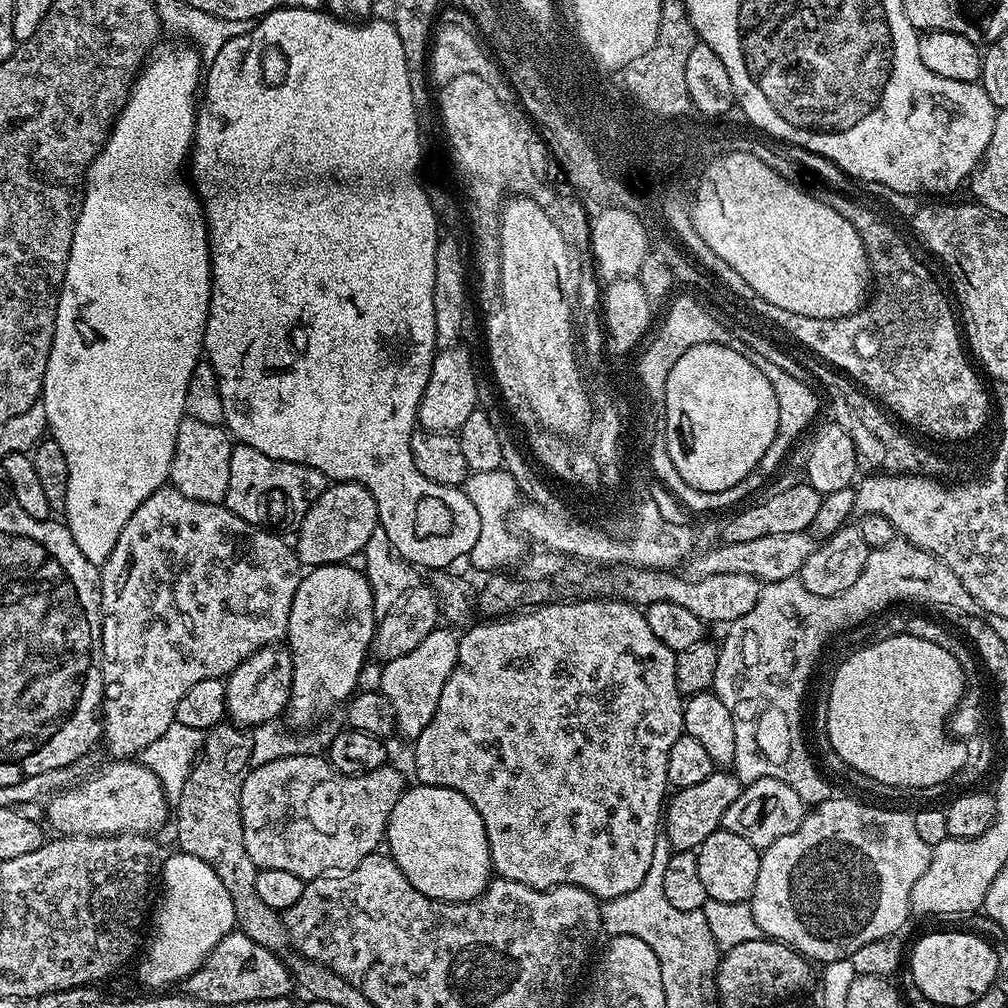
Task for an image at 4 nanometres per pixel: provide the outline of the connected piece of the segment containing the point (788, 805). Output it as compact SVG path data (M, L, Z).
M758 779L747 785L723 815L721 829L750 842L758 849L765 849L777 840L792 834L801 825L806 806L799 789L787 786L777 779Z

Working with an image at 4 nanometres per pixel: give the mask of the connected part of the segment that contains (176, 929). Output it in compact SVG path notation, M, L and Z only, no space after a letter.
M174 852L161 865L162 892L154 906L140 956L138 978L150 990L186 980L204 964L214 946L235 929L234 904L212 867L194 855Z

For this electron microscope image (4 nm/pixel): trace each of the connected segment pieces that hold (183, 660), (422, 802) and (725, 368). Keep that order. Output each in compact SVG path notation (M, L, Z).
M174 487L159 488L134 514L130 514L130 522L122 526L122 534L118 534L118 542L114 542L114 550L106 554L108 560L100 568L100 669L104 671L104 702L102 705L102 744L108 747L109 757L136 758L151 743L158 741L167 728L176 722L178 702L190 686L198 682L206 682L206 678L219 680L227 678L237 666L250 654L267 644L279 645L287 637L290 622L290 606L294 602L294 594L302 579L302 565L296 556L296 549L291 543L283 540L283 535L275 531L259 528L231 512L223 503L211 504L198 502L194 498L186 498Z
M422 783L415 787L400 795L388 819L386 848L393 862L430 898L453 902L477 899L493 875L490 846L478 810L458 790Z
M717 344L694 346L674 362L674 370L666 378L665 440L666 451L674 464L677 476L686 478L699 492L730 490L746 474L750 474L762 462L762 454L770 450L778 430L778 398L774 398L774 386L754 367L754 362L742 358L739 347L727 348Z

